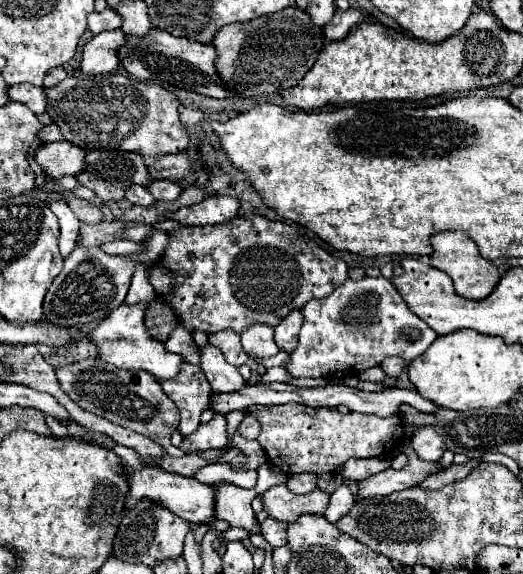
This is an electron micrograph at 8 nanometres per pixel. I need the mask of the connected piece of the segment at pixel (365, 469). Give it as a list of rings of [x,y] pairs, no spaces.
[[[378,457],[378,459],[352,459],[342,467],[342,475],[346,479],[354,479],[354,481],[362,481],[370,475],[376,475],[384,469],[390,469],[392,459],[390,457]]]

